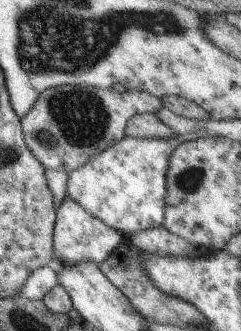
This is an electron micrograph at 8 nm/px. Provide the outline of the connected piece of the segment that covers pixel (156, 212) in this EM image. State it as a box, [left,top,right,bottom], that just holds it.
[66,132,198,238]

